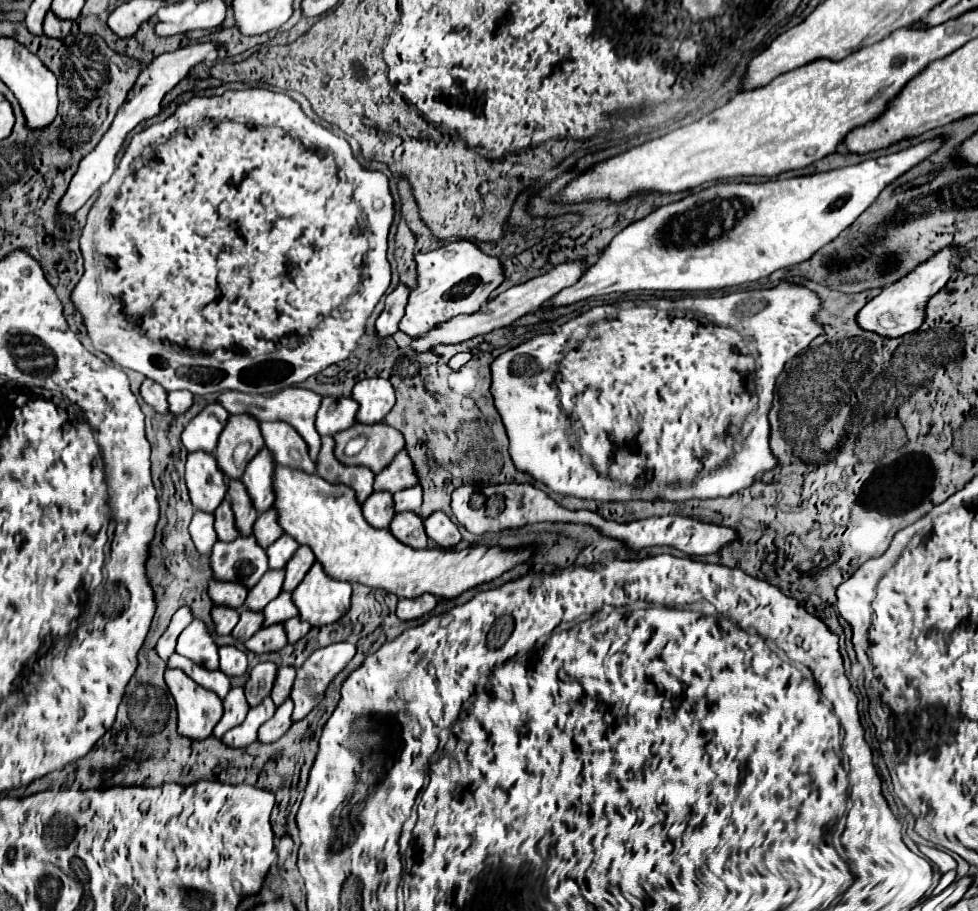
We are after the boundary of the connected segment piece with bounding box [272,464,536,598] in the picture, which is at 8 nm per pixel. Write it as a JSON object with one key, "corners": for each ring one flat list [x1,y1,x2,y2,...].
{"corners":[[274,464,272,488,272,508,276,510,280,528,298,544,310,546,328,576,388,590,400,598,418,598,426,592,440,598,456,598,458,594,478,584,492,582,514,566,528,562,536,552,534,546,524,546,520,550,502,550,500,546,468,546,458,552,440,548,414,550,396,540,390,530,376,530,366,524,350,486,334,486,316,474]]}

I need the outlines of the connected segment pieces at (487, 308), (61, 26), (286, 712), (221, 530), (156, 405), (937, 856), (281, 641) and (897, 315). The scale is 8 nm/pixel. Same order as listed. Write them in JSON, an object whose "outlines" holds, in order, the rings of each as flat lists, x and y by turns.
{"outlines":[[[584,262,560,264,560,266,556,266,554,270,550,270,548,274,542,274,542,276,538,276,538,278,534,278,534,280,530,280,530,282,524,282,522,286,514,286,514,288,506,290,504,294,496,296,494,300,482,304,480,310,474,312,474,314,456,316,456,318,452,318,452,320,448,320,448,322,438,324,438,326,432,328,430,332,418,336,418,338,410,344,410,348,412,348,414,352,418,352,418,354,424,354,424,352,436,348,438,344,444,344,444,346,448,346,448,344,460,344,460,342,472,340,474,336,488,334,488,332,492,332,492,330,510,326,514,320,518,320,518,318,522,318,522,316,526,316,526,314,530,314,530,312,536,312,546,300,550,300,554,294,558,294,558,292,564,290,566,286,572,286,572,284,582,276,582,272,584,272]],[[48,12,46,18,44,18,44,36,50,36,50,38,66,38,68,32,70,32,70,28,72,28,72,22,60,20,52,12]],[[286,700,284,704,280,704,276,708,274,716,264,726,260,726,260,730,258,730,258,742,274,742,280,736,284,736,284,732,292,726,290,714,292,714,292,702]],[[224,500,218,510,214,510,214,530,218,534,218,540,222,542,232,542,234,538,238,538,238,530,234,526,234,514,230,510,230,502]],[[146,378,146,380,140,384,140,396,142,396,142,400,144,400,146,404,150,404,154,410,158,410,158,412,162,412,162,414,168,412,168,406,166,406,166,390,164,390,158,382]],[[920,846,920,852,922,852,928,860,932,860,932,862,942,870,942,874,946,874,948,870,954,870,954,868,956,868,954,858,952,858,948,852,944,852,944,850,938,850,938,848,932,848,932,846]],[[278,624,278,626,268,626,268,628,258,630,244,646,246,646,246,650,250,650,254,654,266,654,266,652,282,650,286,644,288,644,288,640,286,640,284,626]],[[946,248,942,252,938,252,934,258,930,258,928,262,924,262,922,266,918,266,916,270,912,270,908,276,904,276,902,280,890,284,888,288,882,290,880,296,872,298,856,316,856,324,862,328,862,330,868,330,868,332,874,332,882,338,900,338,904,334,910,334,910,332,916,332,924,318,926,318,926,304,928,300,948,282,952,270,950,270,950,260,958,256,958,250,954,248]]]}

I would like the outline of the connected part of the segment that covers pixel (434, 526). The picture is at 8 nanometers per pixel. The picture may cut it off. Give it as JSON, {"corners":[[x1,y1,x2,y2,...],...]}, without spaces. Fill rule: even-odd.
{"corners":[[434,512,424,520,424,528,428,538,432,538,438,546,442,548,452,548,460,542,460,530,458,526,444,514,444,512]]}

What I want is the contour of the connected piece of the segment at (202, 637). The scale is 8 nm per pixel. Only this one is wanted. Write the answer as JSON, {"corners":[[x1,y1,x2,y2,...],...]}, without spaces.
{"corners":[[192,620,178,636,176,652,206,670,218,670,218,646,200,620]]}

